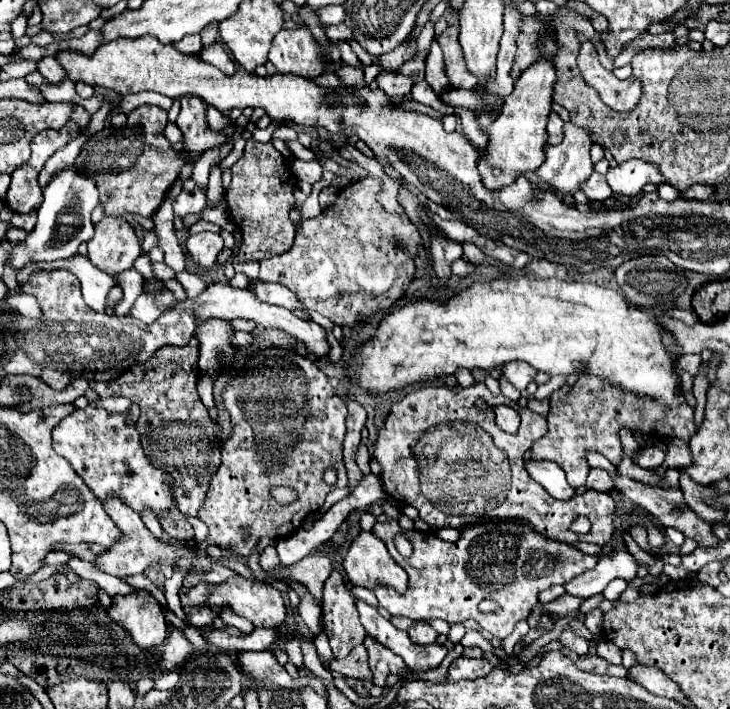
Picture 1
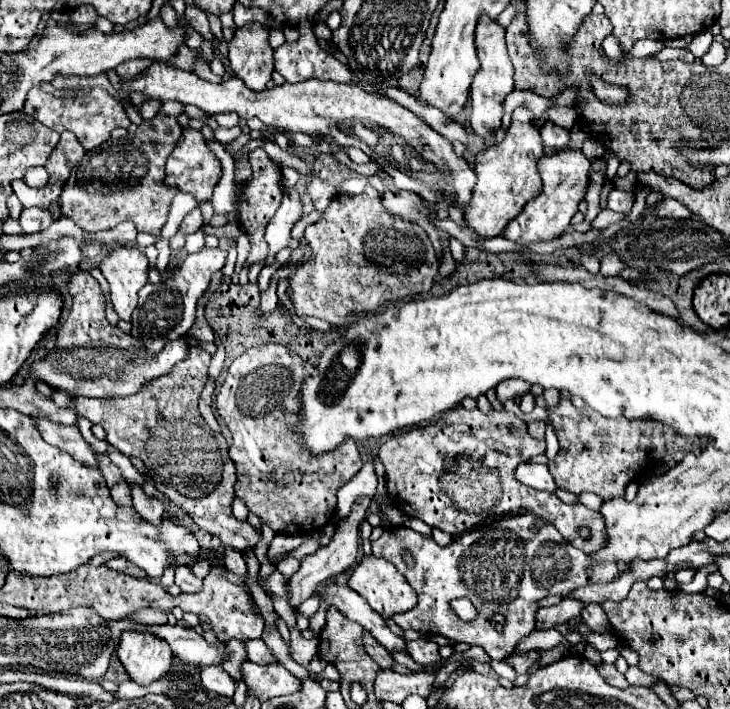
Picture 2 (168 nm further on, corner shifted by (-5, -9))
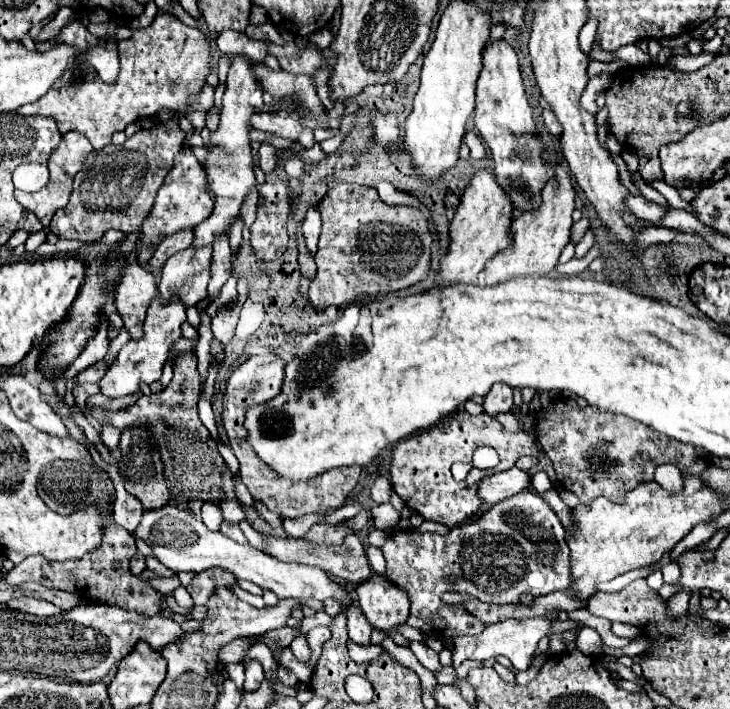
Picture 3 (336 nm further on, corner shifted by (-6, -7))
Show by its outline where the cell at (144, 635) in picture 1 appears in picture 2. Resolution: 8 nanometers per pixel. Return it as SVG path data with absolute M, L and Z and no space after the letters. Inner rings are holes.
M122 632L116 654L130 678L144 686L166 676L172 666L172 650L168 642L152 632Z

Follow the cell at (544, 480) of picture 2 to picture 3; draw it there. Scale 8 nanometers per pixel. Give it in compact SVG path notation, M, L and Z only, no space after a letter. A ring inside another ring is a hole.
M511 468L505 472L491 474L477 484L477 496L485 504L497 504L509 496L515 496L515 492L521 492L531 482L531 476L519 468Z

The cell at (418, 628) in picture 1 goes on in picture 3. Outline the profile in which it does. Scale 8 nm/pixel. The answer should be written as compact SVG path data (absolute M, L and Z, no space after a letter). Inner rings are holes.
M411 642L409 648L413 650L413 654L417 656L417 660L419 660L427 670L431 670L431 672L439 672L439 670L443 668L441 662L439 662L439 654L433 652L425 642Z

